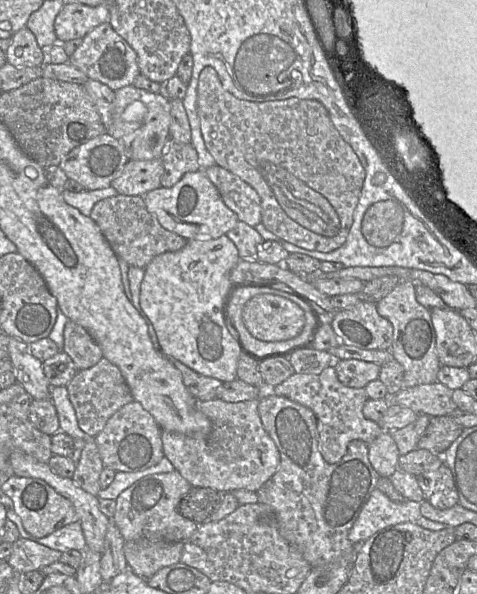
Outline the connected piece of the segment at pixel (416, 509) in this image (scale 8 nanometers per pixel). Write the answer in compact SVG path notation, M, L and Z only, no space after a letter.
M376 488L349 531L349 540L358 547L378 531L399 523L416 523L432 531L449 527L422 516L419 502L395 502Z

